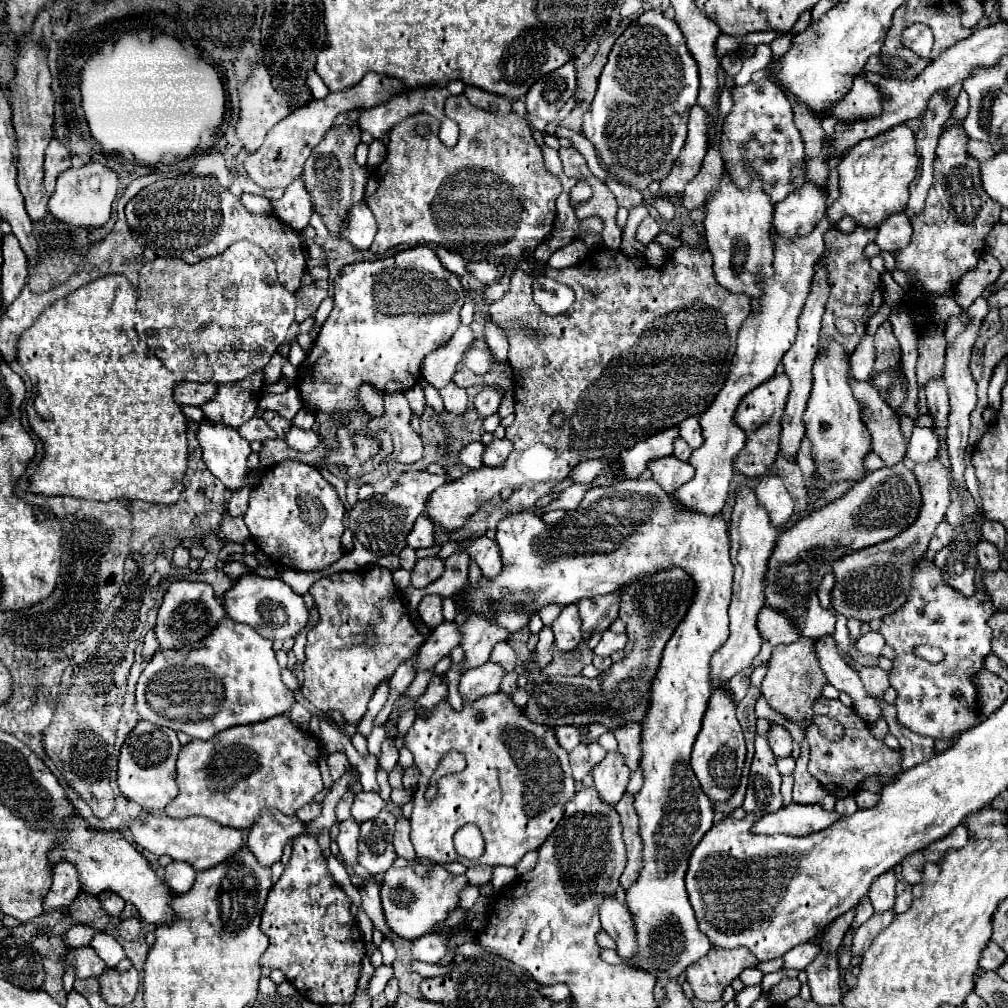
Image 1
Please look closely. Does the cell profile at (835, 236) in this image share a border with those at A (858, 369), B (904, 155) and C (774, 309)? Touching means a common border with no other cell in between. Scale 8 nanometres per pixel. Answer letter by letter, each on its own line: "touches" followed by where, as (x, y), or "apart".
A: touches (857, 343)
B: touches (867, 227)
C: touches (824, 240)

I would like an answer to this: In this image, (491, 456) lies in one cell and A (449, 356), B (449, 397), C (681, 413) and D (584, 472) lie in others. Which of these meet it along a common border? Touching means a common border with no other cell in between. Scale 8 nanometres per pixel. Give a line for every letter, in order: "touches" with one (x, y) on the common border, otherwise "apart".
A: apart
B: apart
C: touches (506, 458)
D: apart

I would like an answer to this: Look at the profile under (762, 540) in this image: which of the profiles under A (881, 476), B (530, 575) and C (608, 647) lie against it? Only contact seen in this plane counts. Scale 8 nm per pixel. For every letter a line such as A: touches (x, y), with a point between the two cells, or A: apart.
A: touches (768, 567)
B: touches (728, 606)
C: apart

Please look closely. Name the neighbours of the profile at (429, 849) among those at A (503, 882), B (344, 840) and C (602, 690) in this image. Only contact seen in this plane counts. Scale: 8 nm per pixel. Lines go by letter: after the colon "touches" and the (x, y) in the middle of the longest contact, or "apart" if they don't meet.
A: touches (504, 865)
B: apart
C: touches (536, 721)

